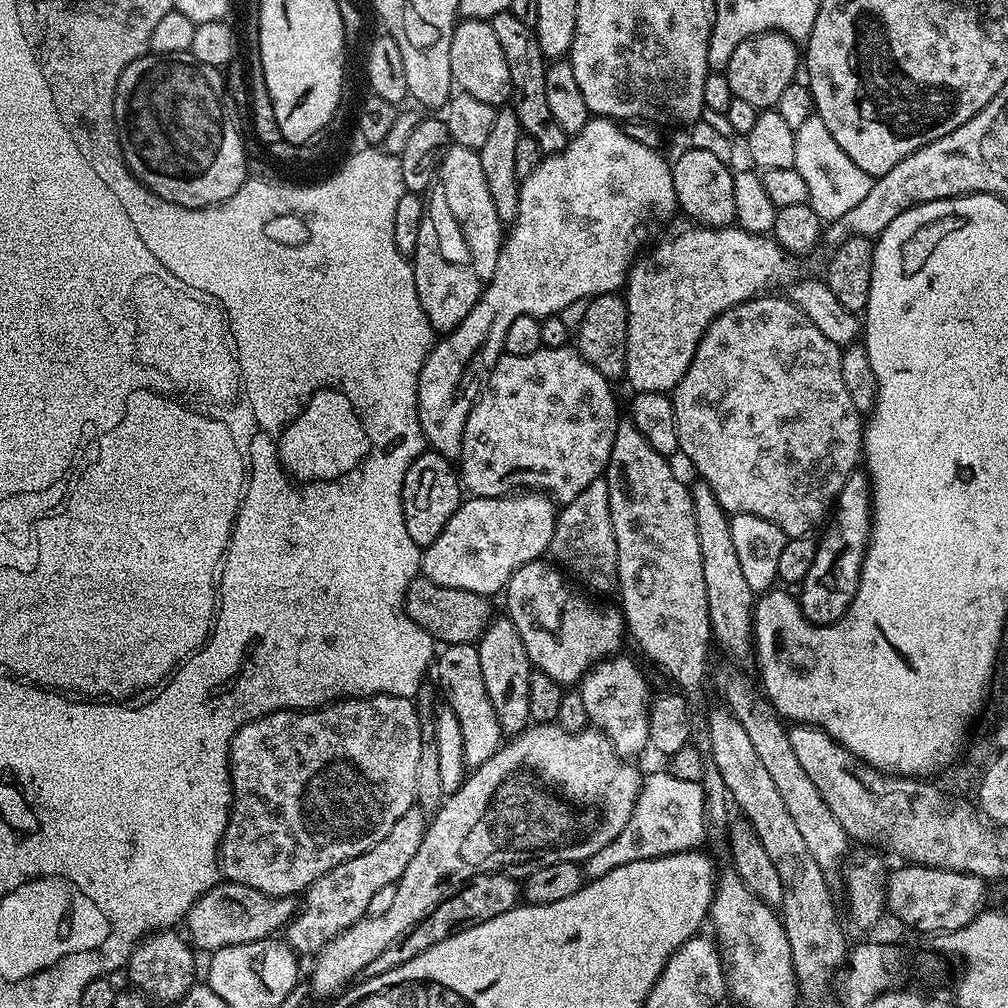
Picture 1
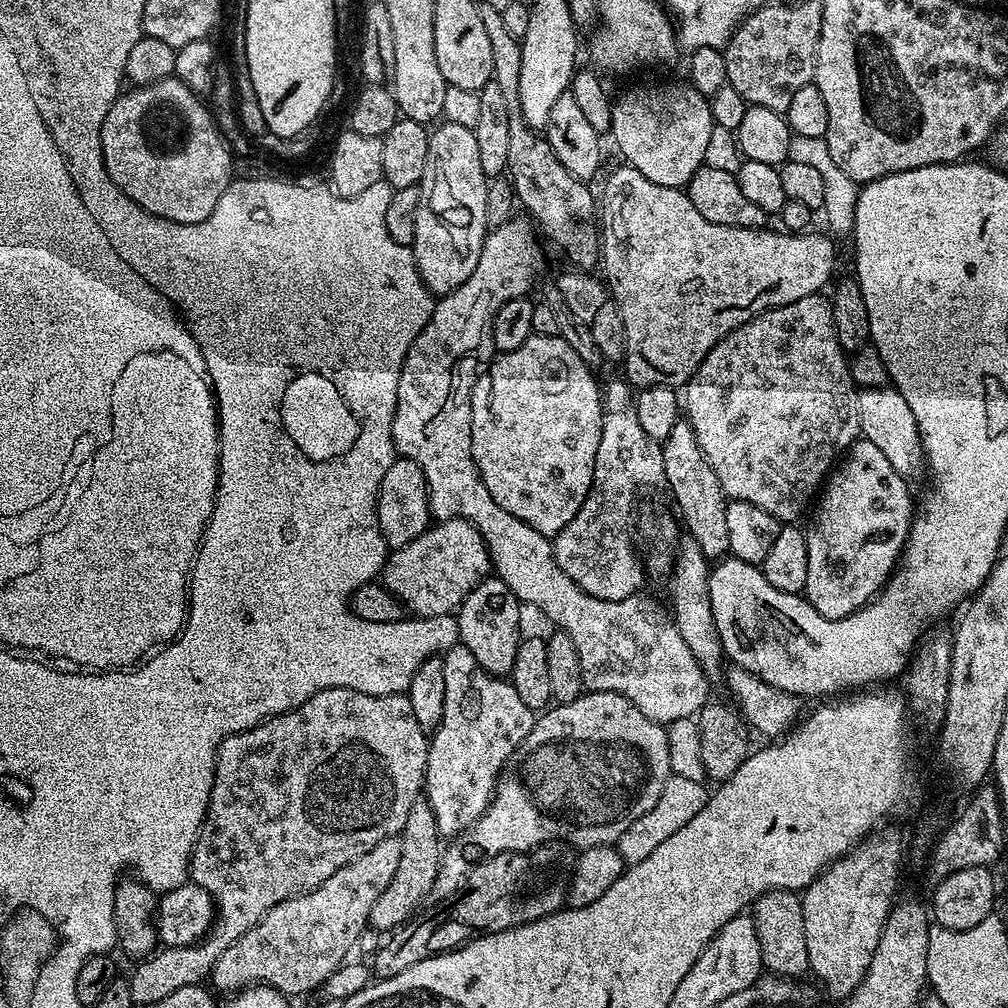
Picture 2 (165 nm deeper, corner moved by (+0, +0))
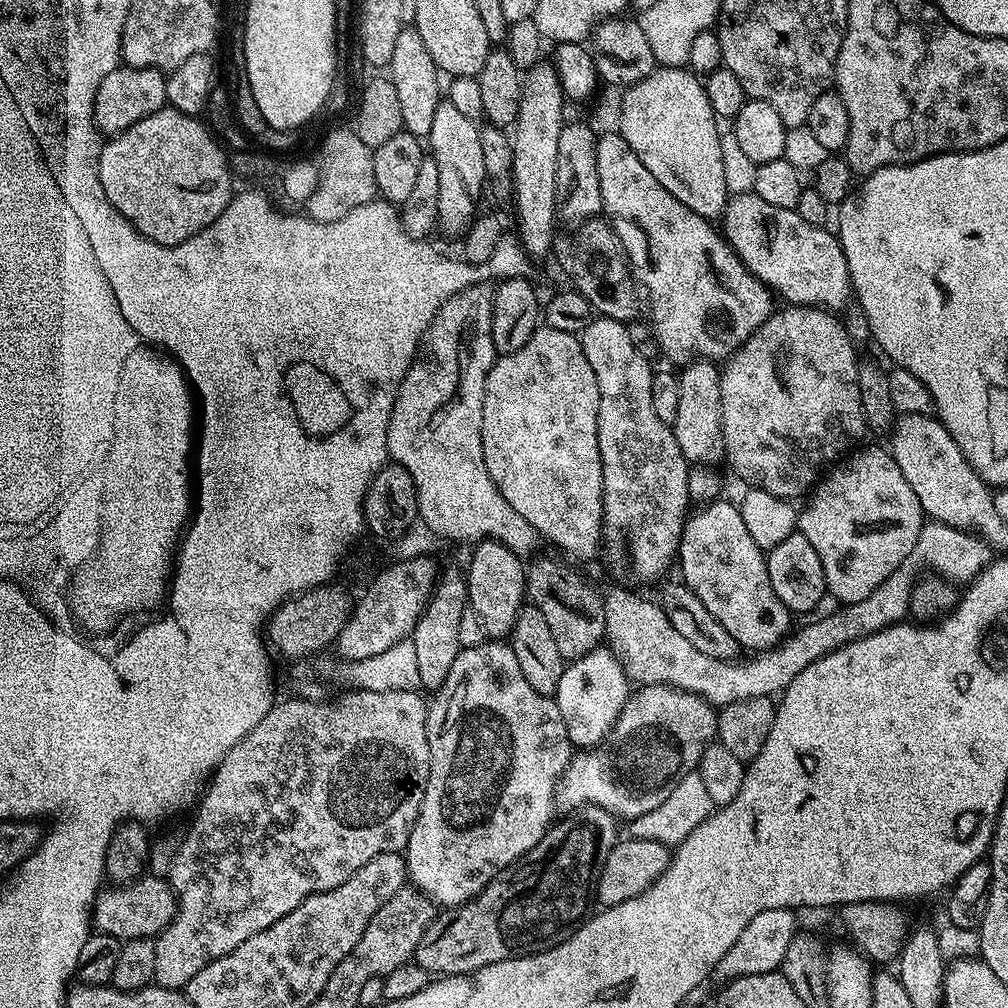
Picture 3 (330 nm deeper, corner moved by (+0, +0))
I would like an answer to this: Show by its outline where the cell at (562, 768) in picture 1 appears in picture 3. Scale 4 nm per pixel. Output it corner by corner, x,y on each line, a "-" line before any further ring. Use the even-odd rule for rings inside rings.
646,684
637,687
629,695
620,717
616,719
616,727
608,733
603,744
580,750
569,759
568,768
560,777
558,800
568,810
581,805
600,807
617,818
630,822
634,817
646,814
646,810
654,810
666,795
666,789
677,779
680,768
680,752
676,748
684,748
687,744
704,746
713,739
716,731
717,713
713,705
700,696
689,692
679,692
665,684

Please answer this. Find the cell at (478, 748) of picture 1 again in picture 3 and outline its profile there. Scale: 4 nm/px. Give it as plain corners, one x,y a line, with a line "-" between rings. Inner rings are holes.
481,642
478,644
470,644
461,647
460,653
454,658
454,666
450,666
450,674
446,674
446,680
442,682
440,688
435,689
433,700
430,700
428,704
428,721
426,722
426,738
428,739
428,745
430,746
430,762
428,763
428,777
424,783
424,793
422,794
422,802
420,803
420,809
416,815
416,820
412,824
412,831
408,833
408,846
403,853
404,863
406,865
406,876
410,881
411,887
415,888
417,892
421,892
425,898
433,902
439,902
439,900
452,900
448,902
463,902
465,900
473,900
476,895
488,884
488,881
493,876
497,875
498,870
504,869
506,865
512,864
517,860
526,850
530,850
534,847
540,839
544,838
549,830
550,825
553,823
554,817
552,817
552,800
554,804
554,797
558,792
558,785
560,777
563,776
565,769
568,768
568,762
574,752
574,745
571,740
568,739
568,731
566,726
562,722
562,714
558,710
555,699
550,696
543,696
538,694
538,690
534,690
534,686
530,686
530,682
526,682
526,678
522,678
522,670
518,670
518,660
514,658
514,650
511,643
508,642

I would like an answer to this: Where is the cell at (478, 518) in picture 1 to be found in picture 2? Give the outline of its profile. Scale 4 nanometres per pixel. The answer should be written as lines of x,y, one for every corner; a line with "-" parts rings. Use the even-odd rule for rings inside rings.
442,520
433,523
418,538
406,542
406,546
393,548
388,553
382,569
382,583
405,609
413,612
416,618
444,618
447,612
455,613
466,594
489,575
492,559
484,546
482,534
469,520

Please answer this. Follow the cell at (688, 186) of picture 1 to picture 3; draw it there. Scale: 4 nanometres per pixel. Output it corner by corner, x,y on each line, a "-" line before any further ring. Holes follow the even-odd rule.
753,191
734,193
724,203
722,236
727,240
737,258
743,262
752,275
759,277
768,291
784,299
788,306
802,308
817,307
823,310
836,310
850,300
850,281
846,254
840,249
840,241
827,232
827,227
806,222
791,208
775,208
770,202
762,202

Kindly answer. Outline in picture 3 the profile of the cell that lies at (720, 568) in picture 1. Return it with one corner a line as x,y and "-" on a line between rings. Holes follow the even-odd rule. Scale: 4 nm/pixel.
696,358
679,369
677,410
670,425
672,434
678,444
680,455
689,462
704,462
712,451
717,451
720,437
720,371
715,363
704,358

